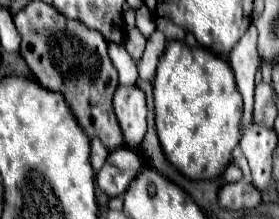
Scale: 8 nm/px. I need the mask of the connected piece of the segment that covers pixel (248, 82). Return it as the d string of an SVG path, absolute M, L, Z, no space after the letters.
M254 25L248 29L248 33L240 41L240 45L230 53L228 63L234 71L236 87L244 99L242 125L252 127L254 125L254 75L260 67L260 59L258 59L258 51L256 51L256 29L254 29Z

